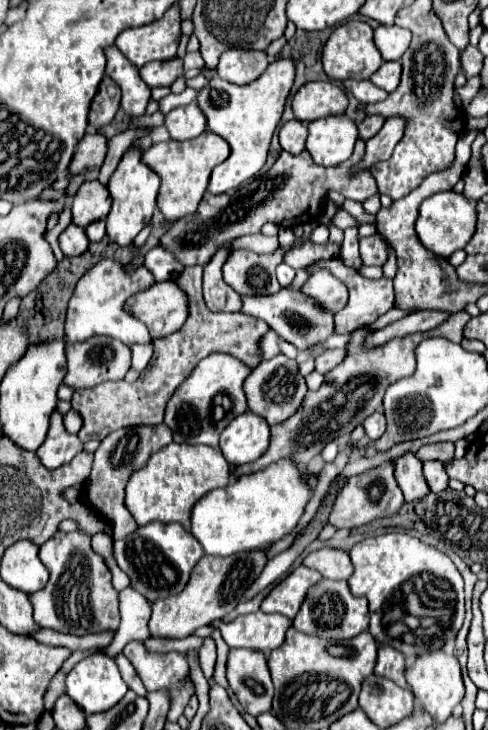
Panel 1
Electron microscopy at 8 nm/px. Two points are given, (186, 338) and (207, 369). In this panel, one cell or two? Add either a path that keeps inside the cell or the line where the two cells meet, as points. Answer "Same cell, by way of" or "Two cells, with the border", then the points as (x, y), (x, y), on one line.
Two cells, with the border (183, 383), (204, 358), (215, 353), (232, 356)

